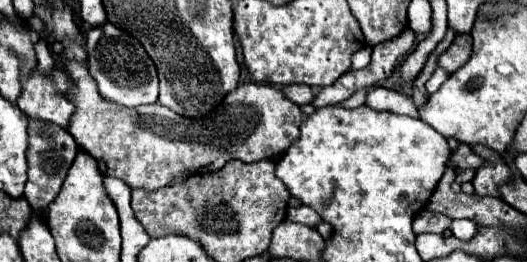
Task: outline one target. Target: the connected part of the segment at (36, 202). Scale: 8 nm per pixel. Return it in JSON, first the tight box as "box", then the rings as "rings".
{"box":[25,120,79,216],"rings":[[[29,120],[29,148],[27,148],[27,184],[25,184],[25,200],[31,204],[33,212],[37,212],[39,216],[45,216],[49,204],[57,198],[57,192],[61,190],[67,170],[71,168],[75,156],[77,156],[79,148],[73,140],[73,136],[53,124],[53,122],[45,122],[45,120]]]}

